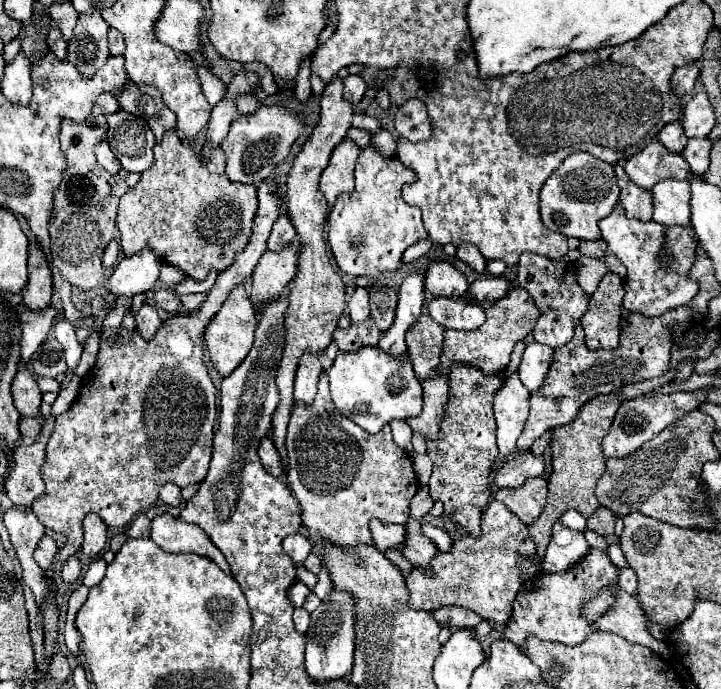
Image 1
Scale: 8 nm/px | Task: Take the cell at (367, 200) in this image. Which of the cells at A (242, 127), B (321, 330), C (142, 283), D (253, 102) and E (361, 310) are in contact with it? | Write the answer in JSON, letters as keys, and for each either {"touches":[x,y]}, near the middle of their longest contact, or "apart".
{"A":"apart","B":{"touches":[327,215]},"C":"apart","D":"apart","E":{"touches":[368,301]}}

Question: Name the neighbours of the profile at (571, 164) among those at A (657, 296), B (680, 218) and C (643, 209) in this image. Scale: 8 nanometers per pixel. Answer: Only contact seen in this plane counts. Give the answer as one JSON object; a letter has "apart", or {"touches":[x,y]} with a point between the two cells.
{"A":{"touches":[603,218]},"B":"apart","C":{"touches":[620,192]}}

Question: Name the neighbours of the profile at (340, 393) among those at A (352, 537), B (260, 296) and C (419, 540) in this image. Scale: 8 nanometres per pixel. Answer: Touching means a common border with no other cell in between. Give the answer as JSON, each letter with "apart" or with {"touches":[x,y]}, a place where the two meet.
{"A":{"touches":[347,417]},"B":"apart","C":"apart"}

